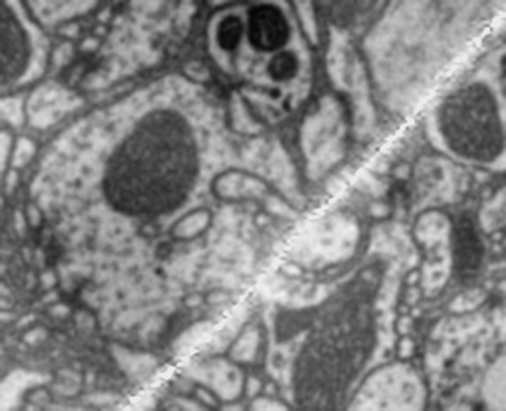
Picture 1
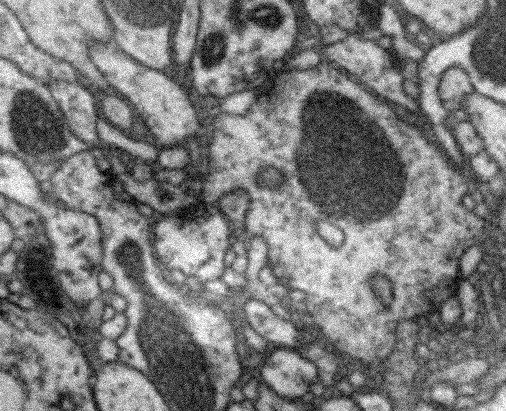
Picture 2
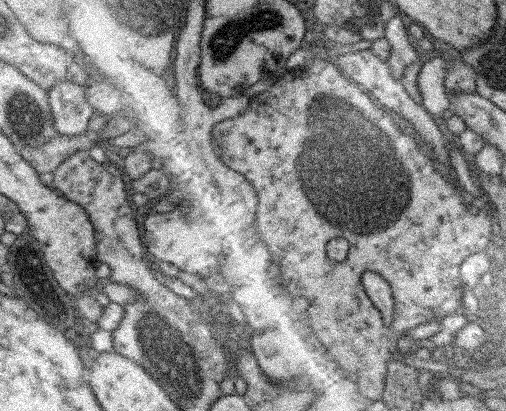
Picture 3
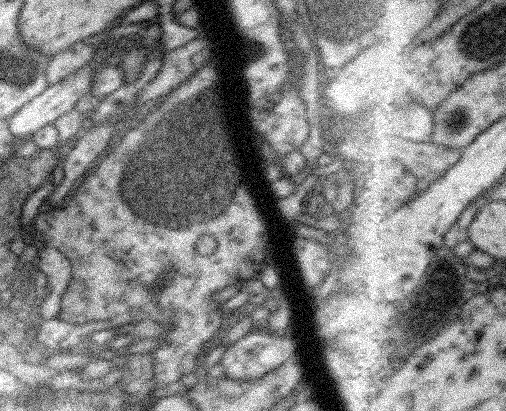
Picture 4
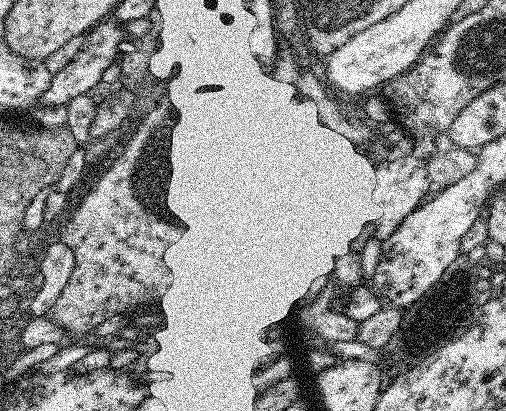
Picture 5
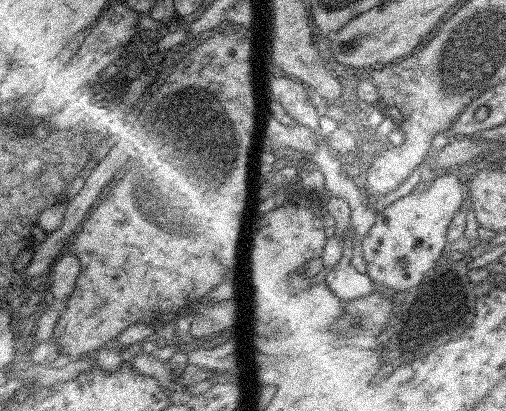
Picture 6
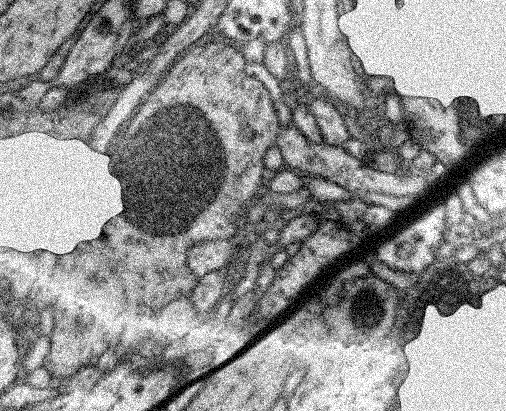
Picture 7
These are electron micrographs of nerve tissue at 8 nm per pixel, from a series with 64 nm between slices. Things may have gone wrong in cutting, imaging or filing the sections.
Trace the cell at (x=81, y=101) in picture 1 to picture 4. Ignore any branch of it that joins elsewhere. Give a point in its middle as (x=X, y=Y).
(x=63, y=66)

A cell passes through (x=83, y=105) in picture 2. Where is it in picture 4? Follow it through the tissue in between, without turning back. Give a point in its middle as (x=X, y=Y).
(x=413, y=123)

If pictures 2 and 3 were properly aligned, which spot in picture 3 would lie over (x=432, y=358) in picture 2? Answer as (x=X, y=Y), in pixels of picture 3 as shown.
(x=437, y=365)

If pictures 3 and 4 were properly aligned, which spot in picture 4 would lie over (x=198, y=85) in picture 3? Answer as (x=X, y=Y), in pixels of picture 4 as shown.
(x=282, y=96)

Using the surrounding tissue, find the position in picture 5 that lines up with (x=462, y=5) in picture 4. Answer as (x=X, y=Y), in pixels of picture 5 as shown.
(x=466, y=11)

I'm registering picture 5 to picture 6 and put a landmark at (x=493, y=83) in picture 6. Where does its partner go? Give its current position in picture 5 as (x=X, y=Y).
(x=500, y=94)

